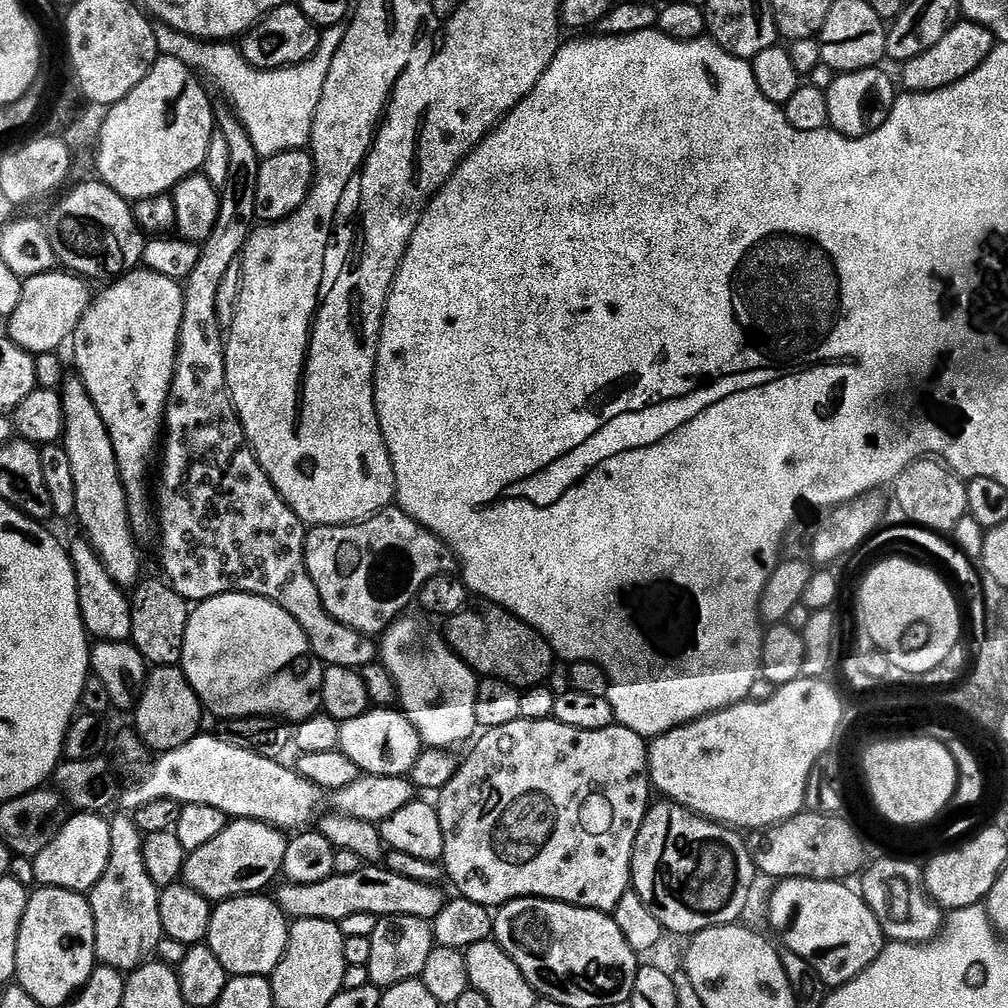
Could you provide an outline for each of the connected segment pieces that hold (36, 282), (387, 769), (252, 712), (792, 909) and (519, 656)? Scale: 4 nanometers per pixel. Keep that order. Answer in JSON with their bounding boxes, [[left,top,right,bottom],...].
[[6,270,92,354],[339,706,422,776],[179,592,325,722],[768,880,886,990],[446,602,552,686]]

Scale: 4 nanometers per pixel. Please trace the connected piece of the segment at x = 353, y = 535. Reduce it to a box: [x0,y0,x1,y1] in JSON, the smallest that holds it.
[304,506,458,637]

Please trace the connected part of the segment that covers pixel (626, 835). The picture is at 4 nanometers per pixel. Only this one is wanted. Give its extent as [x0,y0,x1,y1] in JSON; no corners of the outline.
[435,718,650,913]

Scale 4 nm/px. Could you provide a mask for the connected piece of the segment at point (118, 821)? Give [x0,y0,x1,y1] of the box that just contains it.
[90,814,165,974]

